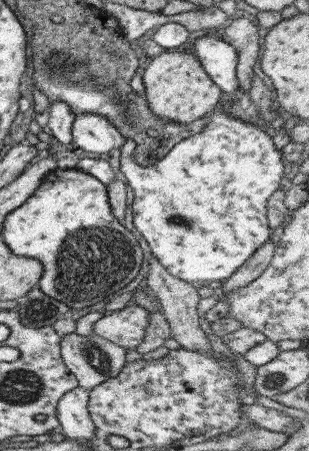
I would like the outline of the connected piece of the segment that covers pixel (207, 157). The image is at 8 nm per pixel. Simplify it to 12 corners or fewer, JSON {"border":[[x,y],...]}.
{"border":[[194,39],[226,100],[152,166],[119,148],[132,224],[170,275],[227,279],[268,240],[273,139],[222,110],[237,54]]}

